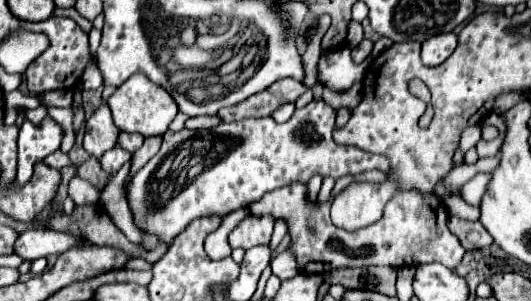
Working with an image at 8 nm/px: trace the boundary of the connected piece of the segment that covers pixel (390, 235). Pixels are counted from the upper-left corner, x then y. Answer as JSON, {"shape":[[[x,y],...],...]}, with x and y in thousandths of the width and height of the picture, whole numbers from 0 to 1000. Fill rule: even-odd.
{"shape":[[[550,611],[497,645],[486,671],[467,684],[478,718],[508,711],[542,738],[550,784],[550,824],[565,904],[618,904],[625,890],[652,884],[791,884],[829,870],[840,890],[859,890],[878,844],[866,797],[844,764],[844,711],[832,664],[821,645],[798,645],[787,631],[750,631],[727,678],[723,718],[689,757],[670,771],[644,764],[621,731],[621,671],[595,684],[576,671],[576,618]]]}

